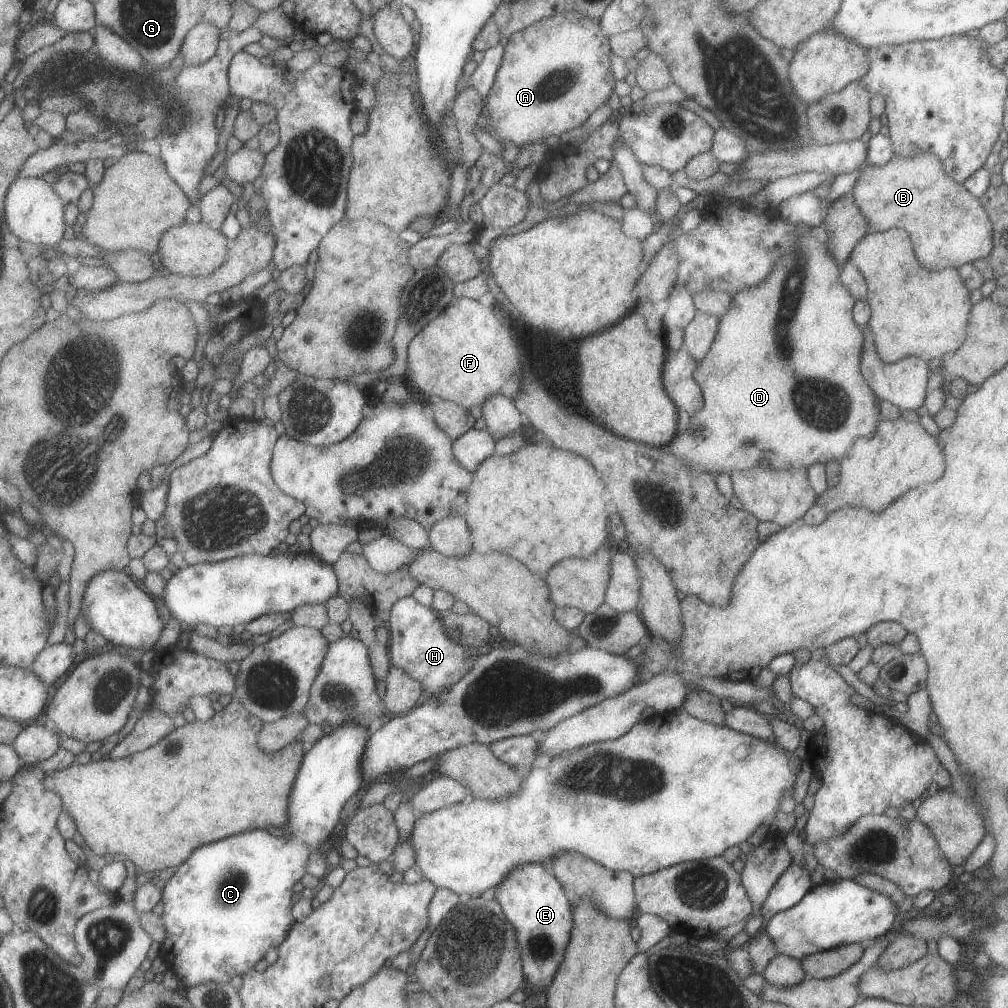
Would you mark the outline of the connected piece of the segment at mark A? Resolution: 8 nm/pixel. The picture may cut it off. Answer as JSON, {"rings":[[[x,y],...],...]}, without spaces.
{"rings":[[[565,12],[539,20],[510,37],[496,84],[484,99],[490,118],[487,130],[504,148],[512,143],[521,148],[524,144],[545,142],[547,138],[569,132],[586,122],[596,108],[606,105],[617,80],[610,72],[610,56],[614,57],[610,52],[610,36],[599,20],[579,12]]]}

